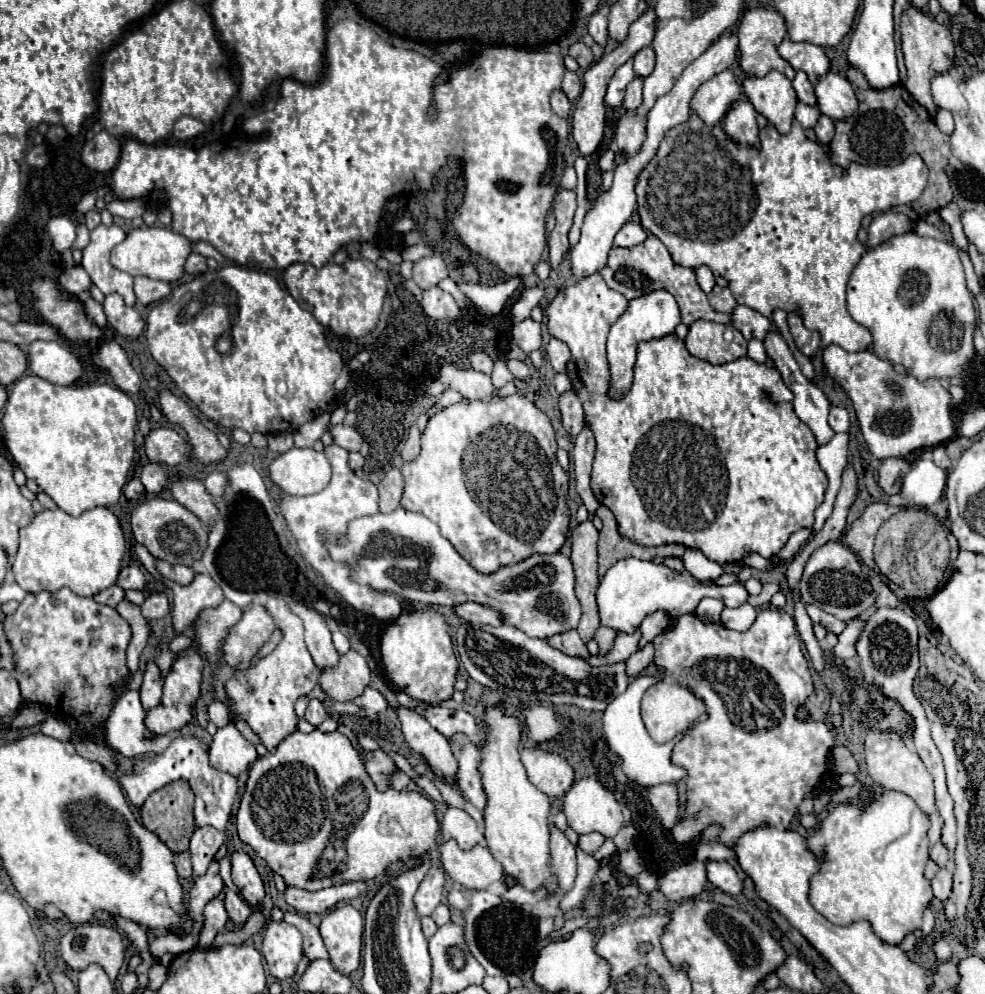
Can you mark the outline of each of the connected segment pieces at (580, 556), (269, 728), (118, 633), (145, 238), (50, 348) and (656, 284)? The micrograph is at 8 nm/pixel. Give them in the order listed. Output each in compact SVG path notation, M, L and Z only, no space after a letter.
M592 521L580 523L572 531L572 563L576 571L576 595L582 605L582 619L576 627L582 641L588 643L596 629L600 627L598 607L596 607L596 587L598 579L598 561L596 561L596 543L598 543L598 529Z
M282 601L280 607L270 607L274 619L276 619L276 625L282 629L284 637L282 641L276 645L276 649L272 653L268 653L266 657L260 657L256 661L251 662L246 669L234 669L234 675L232 679L226 681L224 689L226 689L226 699L228 699L228 711L232 715L230 721L244 721L250 725L250 729L260 737L260 741L266 745L268 751L274 751L278 747L278 743L290 735L294 729L296 729L296 723L298 723L298 717L294 713L294 703L298 701L298 697L310 693L316 685L318 685L318 677L320 677L320 669L314 665L306 645L304 645L304 627L302 627L302 621L290 611L288 603Z
M64 587L56 593L30 593L12 615L6 615L2 619L2 623L6 639L8 643L12 643L12 651L16 655L16 667L12 675L22 689L22 699L26 703L38 703L46 707L50 715L66 721L74 731L72 745L82 757L98 761L108 771L116 771L116 751L112 751L112 747L108 747L106 743L104 723L108 719L108 711L112 711L116 699L120 697L120 689L126 687L132 679L132 673L126 665L126 647L130 639L124 639L124 619L118 615L118 611L114 607L96 603L90 597L74 595Z
M140 227L140 229L132 229L128 233L126 241L122 241L120 245L116 245L112 249L110 261L116 269L126 271L132 277L144 275L150 279L160 279L160 281L172 283L172 281L178 281L186 273L184 263L190 253L192 253L192 241L186 239L184 235L180 235L168 227Z
M36 339L36 343L28 345L26 355L30 373L40 379L48 379L50 383L72 385L84 371L82 359L68 351L64 343Z
M648 233L646 241L636 247L626 247L626 249L612 247L608 263L600 271L600 275L604 277L604 281L610 289L622 293L626 299L634 299L634 297L640 297L640 295L646 295L646 293L658 291L658 289L670 291L680 305L682 323L686 323L686 325L692 325L698 319L708 319L708 321L716 321L716 323L730 323L730 315L718 313L710 307L706 293L700 289L700 285L696 281L694 269L688 269L688 267L674 263L668 249L664 247L664 243L652 233Z

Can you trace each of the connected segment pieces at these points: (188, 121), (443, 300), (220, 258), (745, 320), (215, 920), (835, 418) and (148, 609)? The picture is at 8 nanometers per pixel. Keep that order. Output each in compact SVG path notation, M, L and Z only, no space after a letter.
M180 117L176 121L176 125L174 125L174 133L172 135L178 141L188 141L188 139L200 135L202 131L204 131L204 123L202 121L198 121L194 117Z
M430 287L422 291L422 309L434 319L456 319L460 313L454 297L440 287Z
M204 241L194 243L194 251L196 251L196 253L200 253L200 255L204 255L204 257L212 257L212 259L216 259L218 263L224 263L224 261L226 261L226 259L224 259L224 255L222 255L220 251L216 251L210 243L204 243Z
M736 305L732 315L732 327L740 329L740 333L746 339L764 339L764 335L770 331L772 323L768 317L752 311L750 307L744 305Z
M212 899L204 909L204 929L200 933L198 947L208 949L214 937L226 927L226 921L228 921L228 913L224 909L224 903L220 899Z
M832 407L828 421L830 421L830 427L832 427L836 433L842 433L842 431L848 431L848 429L850 429L848 411L842 409L842 407Z
M152 593L144 603L142 603L142 615L148 621L156 621L164 617L170 611L170 603L164 593Z

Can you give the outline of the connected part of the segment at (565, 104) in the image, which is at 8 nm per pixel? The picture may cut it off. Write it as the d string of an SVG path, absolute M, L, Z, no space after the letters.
M554 91L554 93L552 93L550 103L552 103L552 109L554 109L554 113L556 113L556 115L560 115L560 117L568 119L570 109L572 109L572 103L568 101L568 97L566 97L562 91Z

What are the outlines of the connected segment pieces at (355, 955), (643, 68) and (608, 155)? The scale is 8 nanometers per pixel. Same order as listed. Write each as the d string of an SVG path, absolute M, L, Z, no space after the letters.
M342 903L328 911L320 923L320 935L330 953L332 965L350 975L360 965L364 917L350 903Z
M644 47L634 57L634 71L638 77L648 77L654 71L654 51L652 47Z
M612 149L604 151L604 153L600 155L600 159L598 159L600 171L612 171L614 165L616 165L616 151L612 151Z

